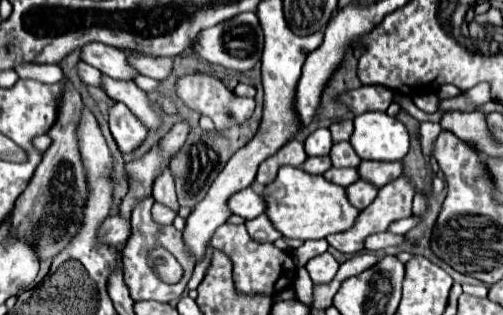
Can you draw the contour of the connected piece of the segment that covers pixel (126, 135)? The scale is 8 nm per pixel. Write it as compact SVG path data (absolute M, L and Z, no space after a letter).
M116 103L110 109L108 123L110 123L110 131L112 131L122 153L130 153L132 149L136 149L148 135L146 127L122 103Z

